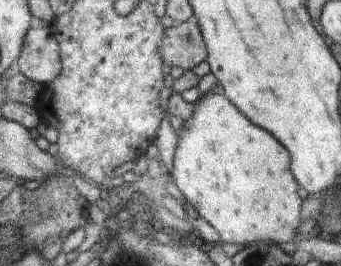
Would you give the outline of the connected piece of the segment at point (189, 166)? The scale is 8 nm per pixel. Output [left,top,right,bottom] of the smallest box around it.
[170,94,303,248]

